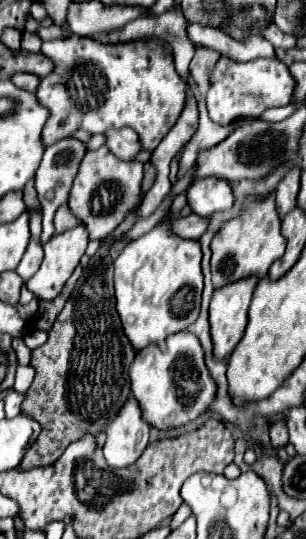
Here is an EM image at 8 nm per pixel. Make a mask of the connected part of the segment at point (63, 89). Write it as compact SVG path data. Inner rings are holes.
M72 35L68 39L46 41L42 45L42 53L50 57L54 63L52 73L40 79L40 85L36 91L40 103L50 109L50 121L42 131L42 141L46 147L64 137L70 137L78 129L86 129L90 133L102 133L110 129L132 127L140 135L142 147L152 151L172 129L172 125L176 123L186 103L186 85L182 77L176 73L172 57L154 41L130 41L130 43L104 45L88 37Z

